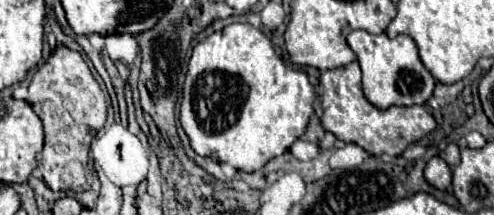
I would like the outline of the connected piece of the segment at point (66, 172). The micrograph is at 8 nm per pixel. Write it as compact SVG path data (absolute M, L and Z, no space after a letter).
M56 47L50 59L34 71L28 91L28 103L42 119L46 133L44 147L36 155L44 183L52 191L88 191L92 185L92 175L88 171L90 141L106 123L106 99L88 65L80 53Z

